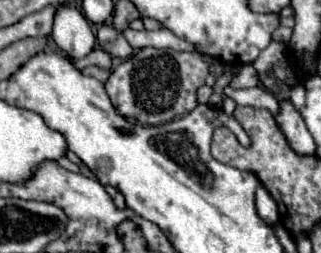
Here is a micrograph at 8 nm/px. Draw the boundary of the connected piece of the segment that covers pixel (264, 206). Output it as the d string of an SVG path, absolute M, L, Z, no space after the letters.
M259 185L255 193L255 204L258 208L258 214L268 222L268 224L276 224L278 222L278 210L272 210L274 208L274 200L270 193Z

